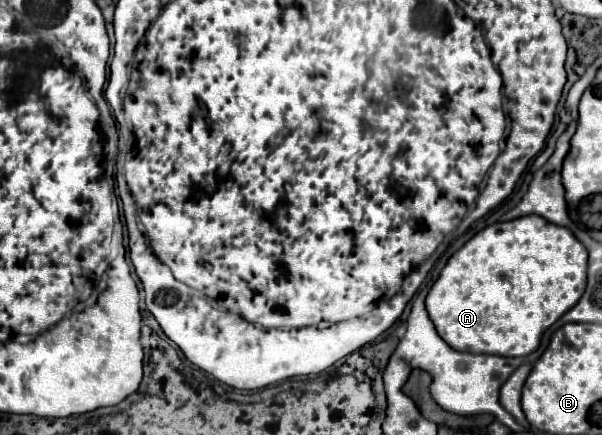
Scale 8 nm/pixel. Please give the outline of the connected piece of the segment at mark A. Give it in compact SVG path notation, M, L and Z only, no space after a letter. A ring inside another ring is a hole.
M522 216L510 222L498 222L474 238L470 238L458 252L450 256L426 296L426 310L438 334L460 352L498 354L498 356L526 356L540 346L542 334L564 312L568 312L586 290L586 246L562 226L546 222L540 216Z

